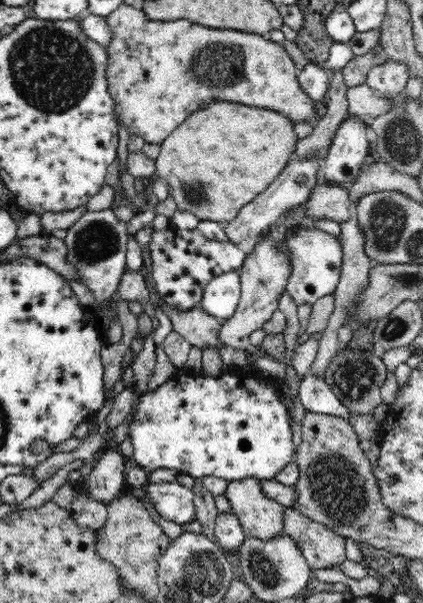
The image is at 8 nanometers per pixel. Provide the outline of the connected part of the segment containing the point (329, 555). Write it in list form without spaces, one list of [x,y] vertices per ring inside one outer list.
[[[297,509],[285,511],[285,535],[289,535],[301,549],[309,567],[315,569],[335,569],[345,557],[345,537],[333,533],[323,523],[315,523]]]

